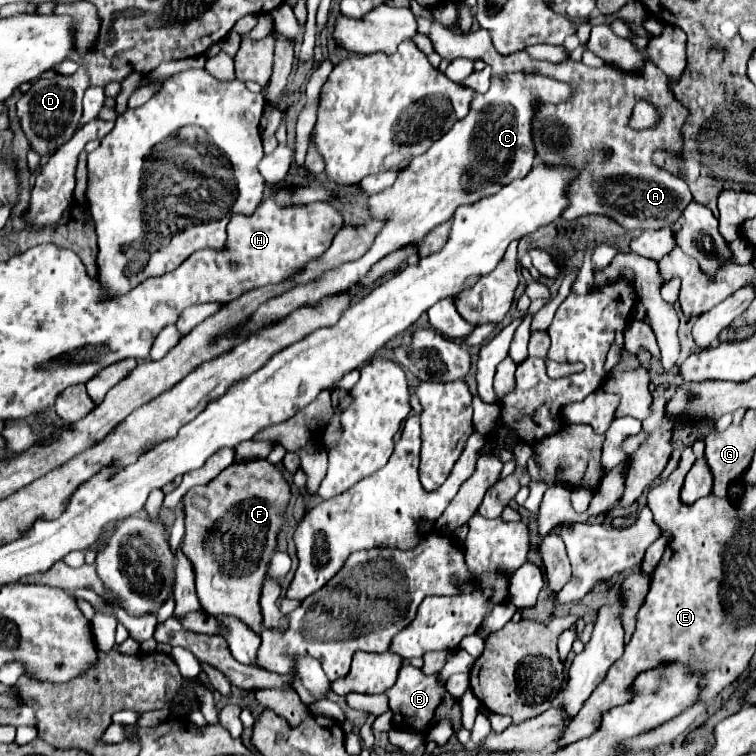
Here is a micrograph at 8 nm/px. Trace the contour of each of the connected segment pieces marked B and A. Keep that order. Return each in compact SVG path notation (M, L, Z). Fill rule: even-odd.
M412 664L402 666L396 684L390 690L386 690L386 694L390 698L390 710L394 712L394 722L392 722L394 728L428 732L432 726L436 726L442 720L450 720L454 732L462 728L460 704L454 696L450 696L450 692L446 692L446 682L442 682L438 676L426 676L420 668Z
M418 18L418 32L426 34L432 38L436 52L442 57L454 60L458 57L482 58L488 66L492 66L492 74L500 76L500 74L510 74L516 70L536 70L540 74L546 76L554 76L562 82L574 84L574 88L578 88L578 92L558 104L558 106L542 106L536 112L534 118L534 146L538 156L542 158L542 162L548 164L574 164L574 168L580 170L580 178L572 182L572 186L568 188L568 196L570 196L570 206L564 210L562 218L566 220L576 220L580 216L586 214L602 214L602 216L610 216L612 220L616 220L624 230L648 230L648 228L664 228L664 226L674 226L674 222L682 216L686 204L690 204L692 200L692 192L686 184L686 180L680 174L672 174L660 166L656 166L652 162L654 152L670 152L674 158L682 156L682 146L684 146L684 136L682 136L682 128L686 124L688 112L684 104L678 104L672 88L670 88L670 78L650 60L644 58L642 62L642 70L622 70L616 68L614 64L602 64L600 68L590 68L582 62L576 62L572 58L566 58L564 62L552 64L552 62L540 62L540 60L532 60L526 52L514 52L510 56L498 56L498 52L494 52L494 44L490 44L490 34L486 30L476 30L476 32L454 32L448 30L442 24L430 24L426 18ZM638 100L650 100L652 104L656 104L662 112L662 122L652 128L652 130L644 130L644 132L636 132L628 128L628 118L630 112L634 108L634 104ZM610 150L612 158L610 162L602 162L602 152Z

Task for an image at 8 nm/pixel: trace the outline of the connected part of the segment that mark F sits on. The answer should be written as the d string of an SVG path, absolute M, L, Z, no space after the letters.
M268 460L230 464L212 482L192 486L184 494L182 506L186 532L182 552L194 564L196 592L200 606L208 614L234 616L254 632L260 632L260 592L270 558L278 550L278 534L286 522L290 496L290 484L286 482L282 468Z

